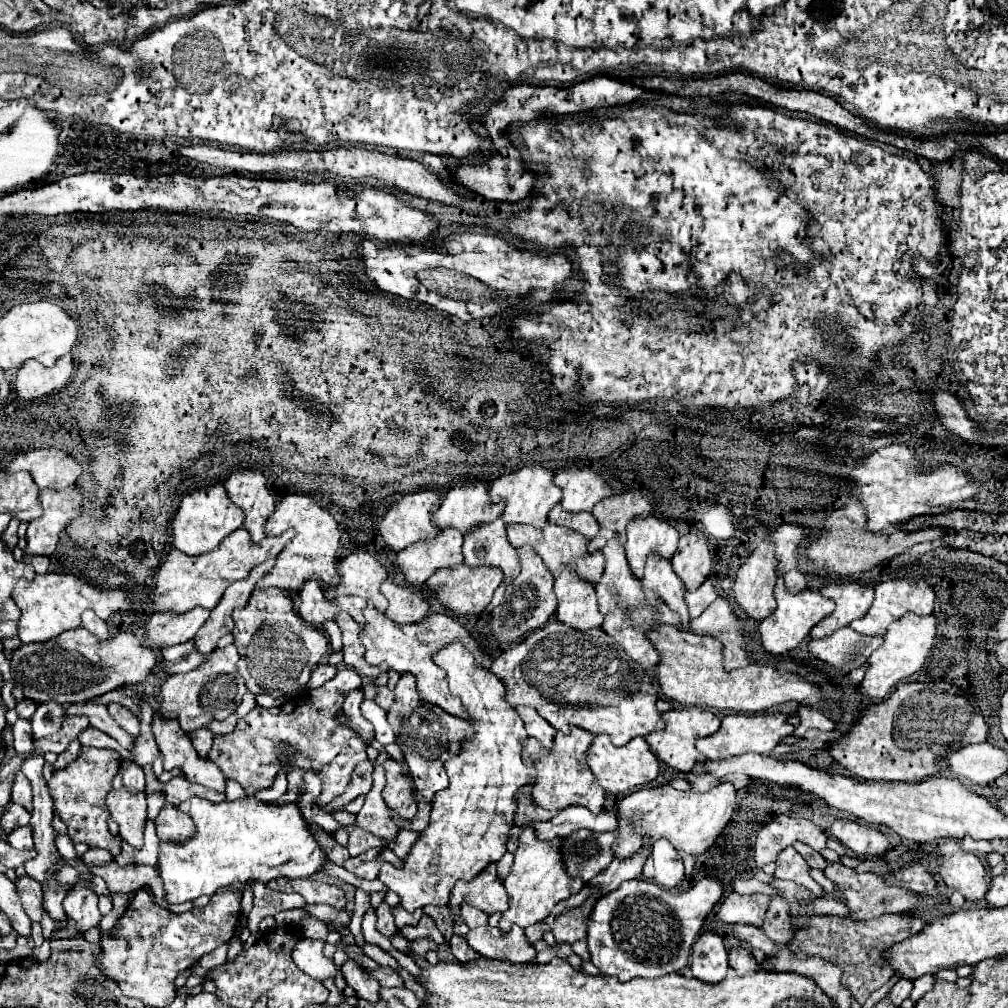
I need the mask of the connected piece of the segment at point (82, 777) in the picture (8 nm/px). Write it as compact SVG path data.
M84 746L80 756L72 764L68 764L64 770L54 772L54 776L48 780L50 794L54 798L54 810L64 820L70 840L74 844L88 844L90 848L104 848L112 856L120 854L120 844L116 844L116 836L108 832L106 820L110 818L110 814L104 804L104 798L112 790L112 778L116 776L118 768L120 768L118 752Z

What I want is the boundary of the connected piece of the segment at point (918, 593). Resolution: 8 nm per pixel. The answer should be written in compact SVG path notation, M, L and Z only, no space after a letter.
M896 578L890 582L880 582L874 590L876 590L876 598L874 598L874 604L870 606L868 614L850 624L858 634L870 634L870 636L884 634L888 630L888 626L894 620L898 620L900 616L904 616L906 612L926 616L926 614L932 614L932 610L934 610L936 594L934 594L932 586L928 582L924 582L922 578Z

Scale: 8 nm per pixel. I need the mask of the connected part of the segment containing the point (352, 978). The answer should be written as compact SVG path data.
M346 960L342 966L340 966L344 978L346 978L346 984L352 986L356 990L356 996L358 998L364 998L368 1002L378 1002L378 982L374 982L374 978L370 978L370 974L366 974L366 970L356 964L354 960Z

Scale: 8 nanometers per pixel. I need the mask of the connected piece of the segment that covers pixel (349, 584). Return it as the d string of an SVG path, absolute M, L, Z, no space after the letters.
M352 552L340 564L342 580L336 588L326 590L328 598L360 596L372 600L378 610L386 610L388 602L380 594L380 584L386 580L386 568L368 552Z

